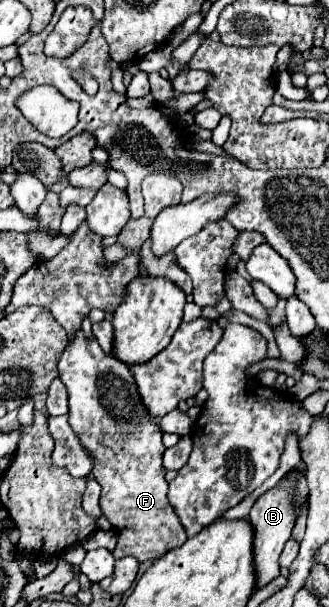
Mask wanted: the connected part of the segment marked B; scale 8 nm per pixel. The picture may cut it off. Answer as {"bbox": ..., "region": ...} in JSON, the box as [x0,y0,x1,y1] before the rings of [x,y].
{"bbox":[250,478,296,590],"region":[[[284,478],[276,488],[264,492],[250,510],[250,524],[252,524],[252,530],[254,530],[252,550],[254,550],[254,562],[256,562],[256,580],[258,580],[256,586],[258,586],[258,590],[264,588],[268,582],[272,582],[280,574],[278,556],[280,556],[280,550],[284,548],[284,544],[288,542],[288,538],[292,534],[292,528],[294,528],[294,520],[296,520],[294,518],[292,492],[290,492],[292,486],[294,486],[294,482]]]}

